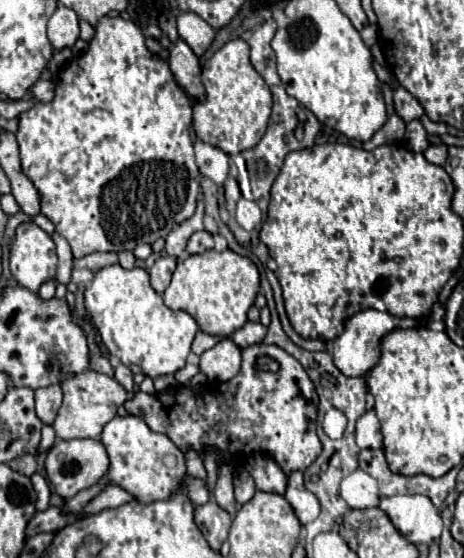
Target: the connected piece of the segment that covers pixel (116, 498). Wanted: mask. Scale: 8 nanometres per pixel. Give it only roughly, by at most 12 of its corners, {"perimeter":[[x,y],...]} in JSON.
{"perimeter":[[108,485],[86,505],[84,515],[120,507],[132,497],[118,485]]}

